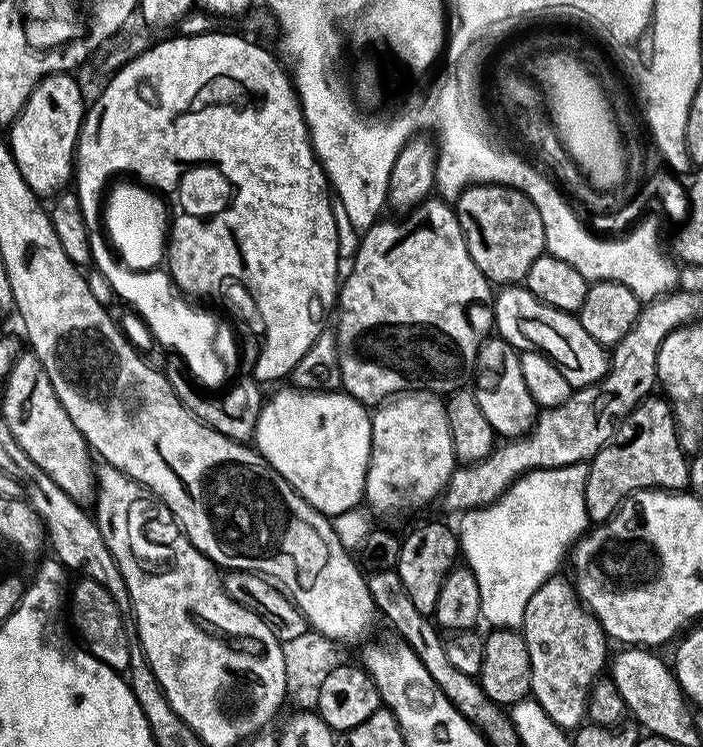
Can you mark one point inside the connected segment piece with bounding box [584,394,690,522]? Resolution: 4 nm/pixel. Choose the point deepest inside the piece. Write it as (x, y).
(644, 452)

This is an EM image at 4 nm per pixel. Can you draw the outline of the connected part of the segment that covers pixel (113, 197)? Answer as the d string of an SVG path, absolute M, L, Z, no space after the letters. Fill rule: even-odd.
M125 180L109 189L104 204L104 222L117 257L137 272L153 271L165 259L170 230L170 212L165 199L145 185Z

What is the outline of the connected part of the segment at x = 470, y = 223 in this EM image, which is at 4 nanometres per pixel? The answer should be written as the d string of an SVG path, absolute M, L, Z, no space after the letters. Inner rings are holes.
M507 183L471 184L456 199L454 207L470 258L474 258L474 266L478 266L493 285L519 285L534 261L545 255L546 230L538 206Z

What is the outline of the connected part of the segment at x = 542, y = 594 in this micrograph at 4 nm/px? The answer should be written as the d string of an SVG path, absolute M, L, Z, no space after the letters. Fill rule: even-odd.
M557 574L551 576L546 582L542 582L542 586L538 586L538 590L534 590L534 594L530 598L530 602L526 602L526 610L524 611L524 623L522 625L522 635L526 642L526 650L530 650L530 678L532 679L531 699L538 702L538 706L542 706L542 710L546 710L546 714L550 714L550 718L554 718L554 722L559 728L565 730L575 730L585 723L586 713L588 710L588 695L592 693L592 685L596 683L600 672L605 671L606 665L610 660L610 651L608 652L609 637L604 634L604 627L596 620L595 614L589 612L584 604L580 601L580 595L576 592L575 583L571 579L565 578L563 575Z

